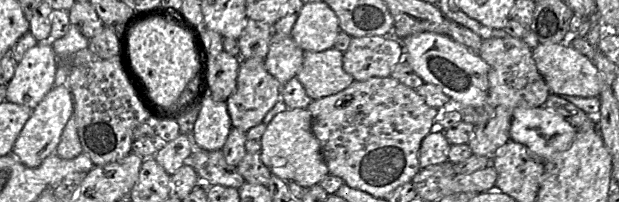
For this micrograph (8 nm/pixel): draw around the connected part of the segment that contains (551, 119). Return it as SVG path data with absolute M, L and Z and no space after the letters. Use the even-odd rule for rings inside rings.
M544 106L536 108L518 107L513 113L510 139L525 145L533 155L545 161L555 153L568 149L577 131L561 115Z

